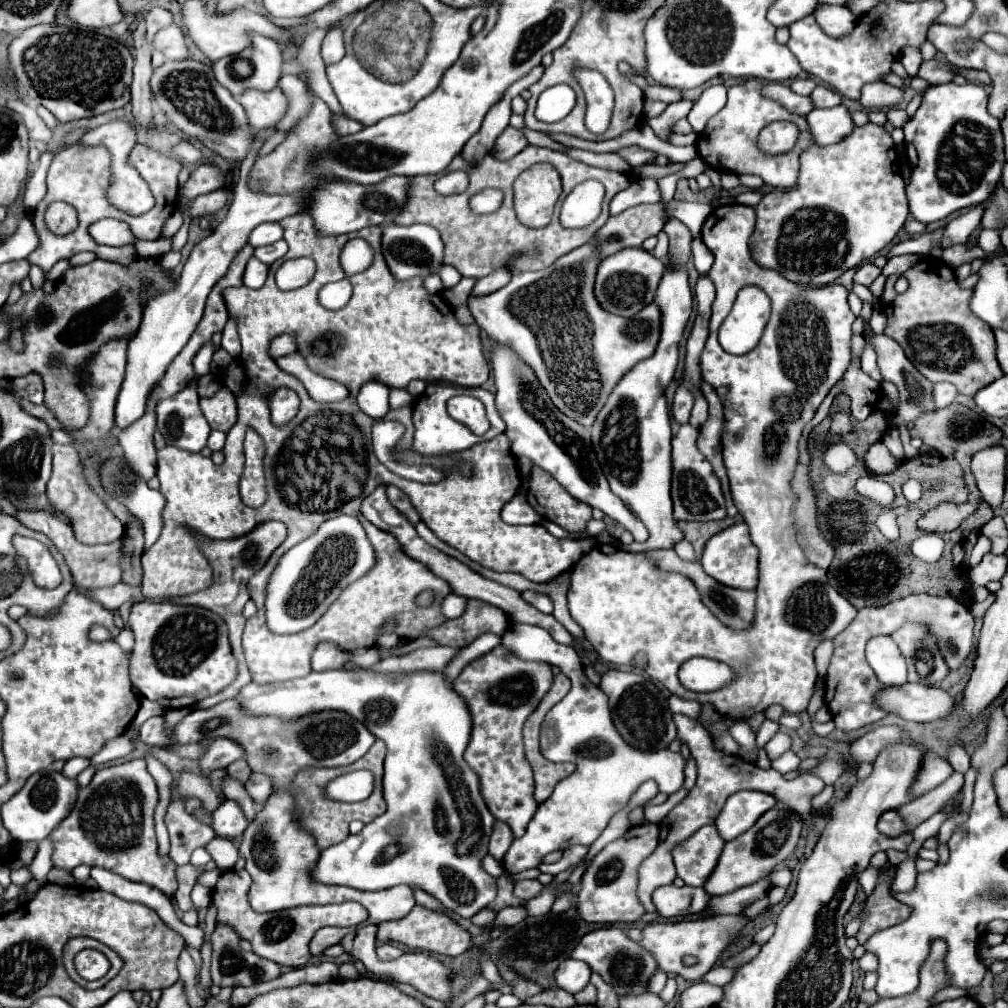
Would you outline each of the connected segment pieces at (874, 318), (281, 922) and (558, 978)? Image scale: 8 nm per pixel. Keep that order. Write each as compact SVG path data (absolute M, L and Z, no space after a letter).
M875 308L872 312L869 323L874 334L883 334L887 323L887 318L886 315L884 315L884 311L882 311L881 308Z
M230 869L226 871L214 889L214 903L218 909L218 923L232 925L242 939L248 939L254 947L254 953L270 959L282 967L304 967L310 955L310 939L314 933L326 925L336 927L352 927L366 921L366 909L360 903L338 903L338 905L302 905L292 907L276 913L256 913L248 903L248 889L250 889L250 873L246 869Z
M564 959L558 969L554 971L554 981L558 983L560 989L576 995L582 991L588 981L590 981L590 967L584 961L574 961L574 959Z

